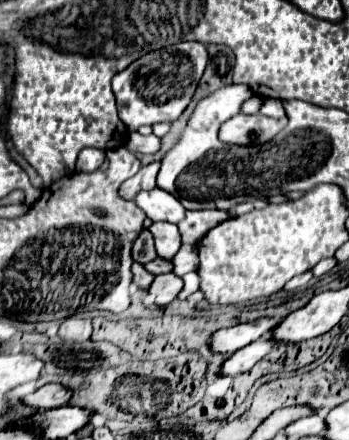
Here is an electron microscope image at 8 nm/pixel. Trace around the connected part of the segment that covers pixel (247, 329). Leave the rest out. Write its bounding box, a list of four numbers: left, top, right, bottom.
[208,319,278,355]

